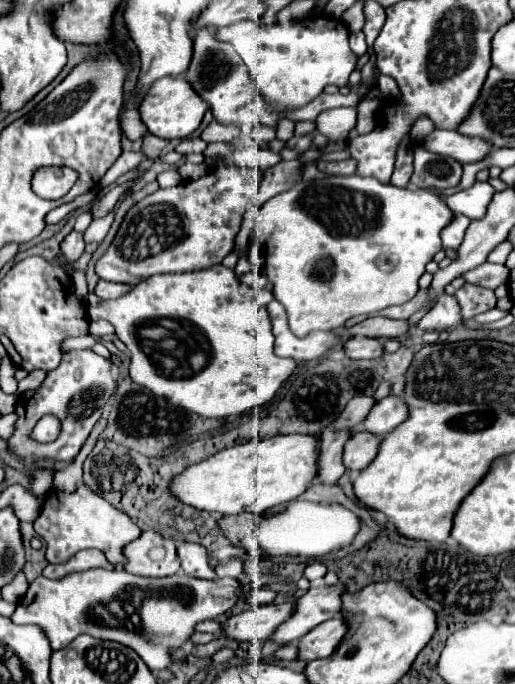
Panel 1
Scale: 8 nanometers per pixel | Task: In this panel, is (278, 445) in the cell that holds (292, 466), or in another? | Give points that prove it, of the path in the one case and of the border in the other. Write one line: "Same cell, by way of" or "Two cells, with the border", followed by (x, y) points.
Same cell, by way of (282, 456)

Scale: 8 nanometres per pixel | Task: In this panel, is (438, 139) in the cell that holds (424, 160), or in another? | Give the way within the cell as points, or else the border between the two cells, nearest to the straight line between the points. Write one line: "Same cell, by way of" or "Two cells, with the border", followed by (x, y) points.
Two cells, with the border (421, 143), (427, 150), (430, 150), (435, 154), (450, 156), (451, 158), (458, 160), (463, 165)

